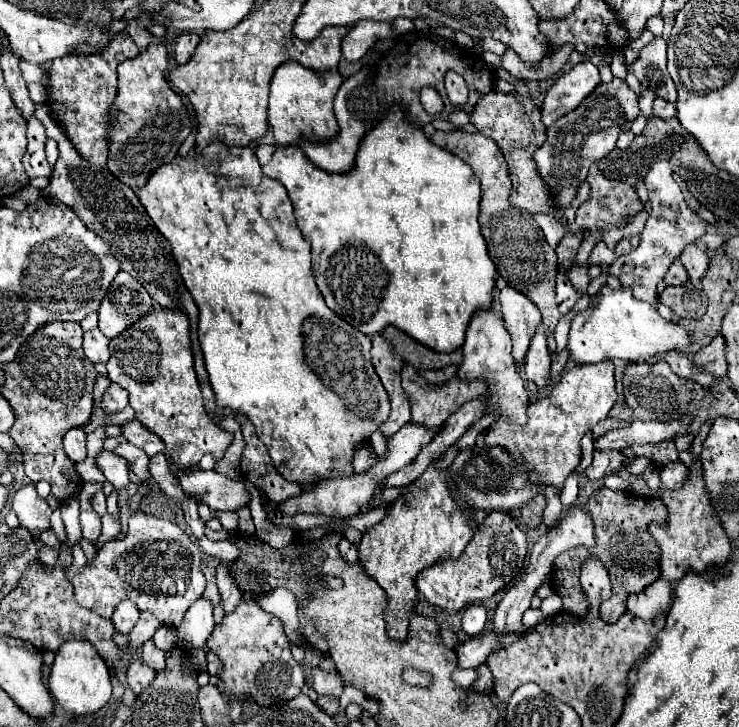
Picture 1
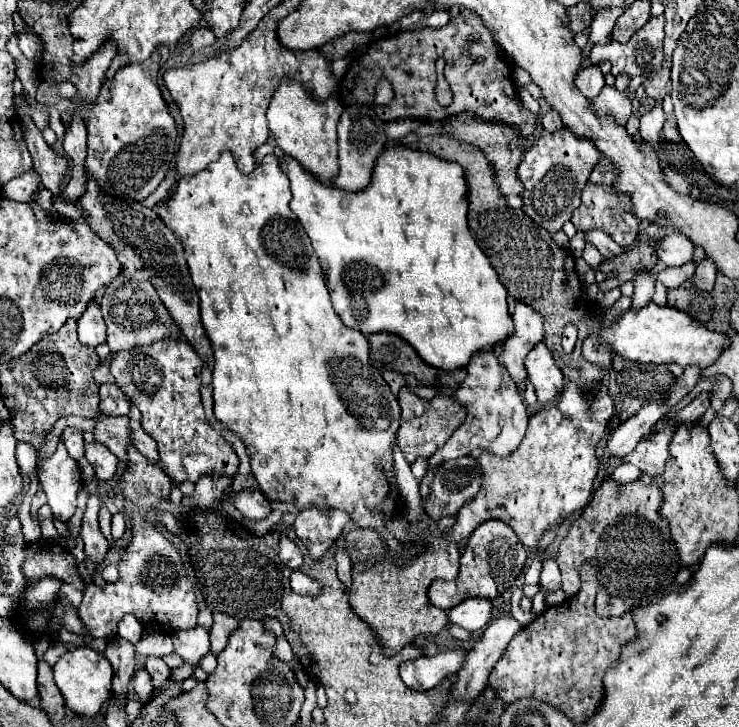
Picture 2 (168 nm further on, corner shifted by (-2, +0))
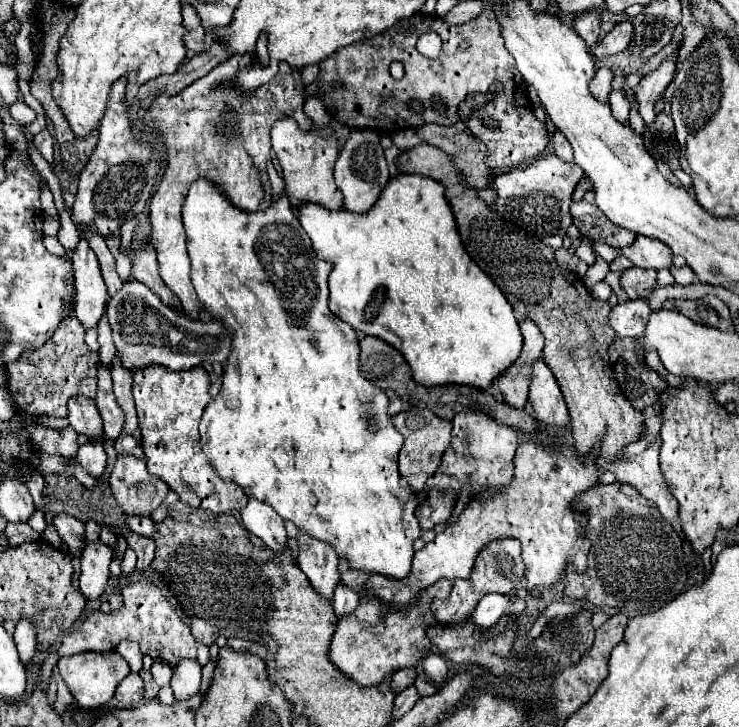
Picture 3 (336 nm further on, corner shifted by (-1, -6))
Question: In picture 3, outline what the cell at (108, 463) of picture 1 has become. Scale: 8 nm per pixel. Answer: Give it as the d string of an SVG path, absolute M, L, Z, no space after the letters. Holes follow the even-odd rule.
M86 442L82 448L78 448L76 460L94 478L100 478L106 470L106 452L104 452L102 442Z

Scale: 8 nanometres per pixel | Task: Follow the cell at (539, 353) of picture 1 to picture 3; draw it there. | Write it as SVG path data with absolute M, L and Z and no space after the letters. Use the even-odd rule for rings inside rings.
M540 358L532 364L532 380L530 380L530 404L534 406L534 418L550 426L566 426L568 424L568 410L560 386Z

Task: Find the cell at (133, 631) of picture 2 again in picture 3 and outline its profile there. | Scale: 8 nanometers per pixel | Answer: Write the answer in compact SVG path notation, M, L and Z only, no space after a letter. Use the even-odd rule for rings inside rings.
M122 640L116 646L116 652L122 654L128 660L132 672L140 672L140 668L142 668L142 652L140 652L138 642L134 642L134 640Z

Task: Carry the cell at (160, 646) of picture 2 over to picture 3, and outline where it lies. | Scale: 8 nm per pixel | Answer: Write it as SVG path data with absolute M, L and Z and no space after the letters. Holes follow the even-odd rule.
M82 652L76 656L60 658L58 662L60 676L64 678L68 690L72 692L76 704L82 710L94 710L110 702L116 692L116 686L130 674L130 666L118 652Z

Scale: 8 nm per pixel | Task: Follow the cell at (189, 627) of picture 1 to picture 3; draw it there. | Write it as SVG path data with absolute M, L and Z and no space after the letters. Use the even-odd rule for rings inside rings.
M184 658L176 668L172 676L172 690L176 700L186 700L194 696L200 688L202 678L202 666L196 658Z

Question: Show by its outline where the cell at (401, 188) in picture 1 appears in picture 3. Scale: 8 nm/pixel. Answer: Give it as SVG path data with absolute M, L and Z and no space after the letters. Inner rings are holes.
M398 174L390 178L386 184L386 190L380 194L378 202L366 212L366 214L354 214L350 210L324 210L324 206L318 206L314 202L302 202L298 208L294 208L298 222L306 230L306 234L312 240L312 248L320 260L326 260L332 264L332 272L328 276L330 286L330 310L340 320L348 322L358 334L376 336L386 340L388 344L394 344L406 358L406 362L412 368L412 378L416 378L420 384L470 384L476 388L486 390L492 380L502 374L520 354L522 350L522 334L518 328L518 322L512 314L510 302L504 298L498 286L480 270L480 266L466 254L462 246L462 238L458 238L458 228L454 222L454 214L450 214L450 204L446 202L446 196L442 194L442 186L434 182L432 178L422 178L422 174Z

